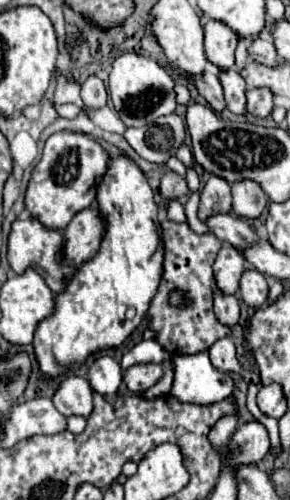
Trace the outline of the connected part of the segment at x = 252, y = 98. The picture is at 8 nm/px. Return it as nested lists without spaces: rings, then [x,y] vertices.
[[[254,88],[246,92],[248,114],[256,118],[270,118],[274,110],[274,94],[268,88]]]

